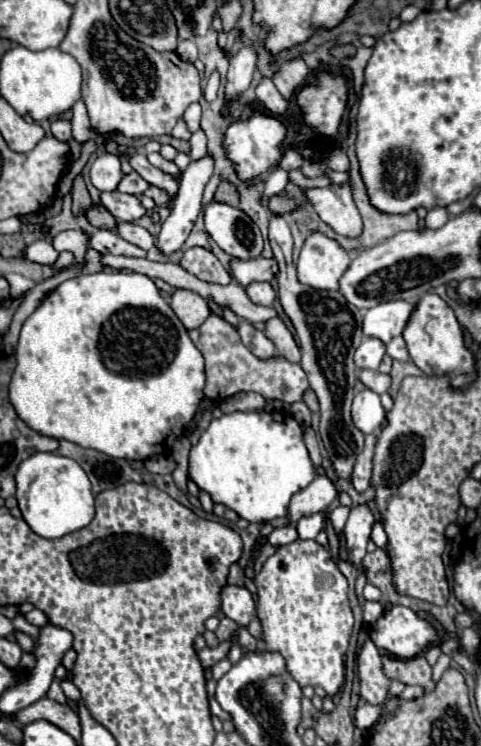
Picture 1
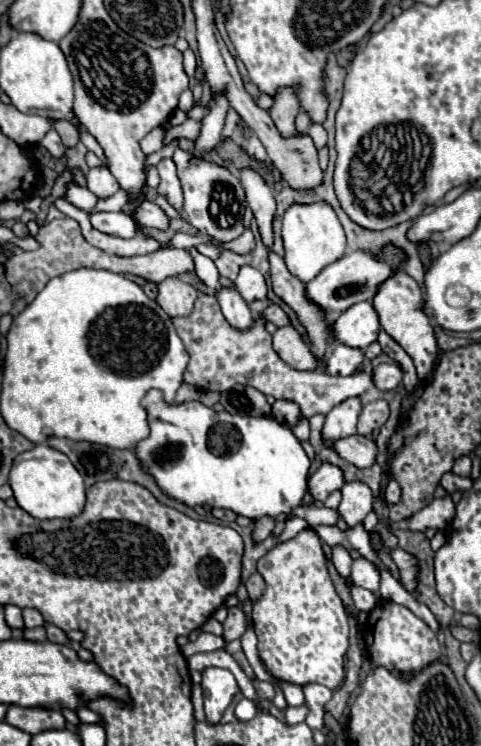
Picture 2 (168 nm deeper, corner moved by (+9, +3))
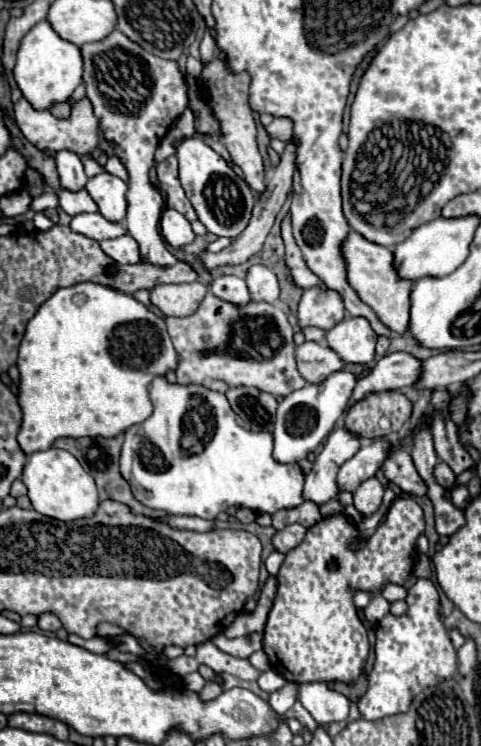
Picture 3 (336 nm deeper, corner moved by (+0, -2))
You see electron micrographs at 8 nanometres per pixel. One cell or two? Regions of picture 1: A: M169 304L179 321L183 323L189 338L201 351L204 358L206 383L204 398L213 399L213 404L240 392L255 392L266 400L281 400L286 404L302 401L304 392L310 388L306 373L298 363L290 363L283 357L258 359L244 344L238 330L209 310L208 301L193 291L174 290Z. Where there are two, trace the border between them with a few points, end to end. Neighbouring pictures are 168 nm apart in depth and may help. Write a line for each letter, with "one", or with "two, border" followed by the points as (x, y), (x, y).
A: two, border (210, 312), (208, 317), (199, 326), (188, 331)

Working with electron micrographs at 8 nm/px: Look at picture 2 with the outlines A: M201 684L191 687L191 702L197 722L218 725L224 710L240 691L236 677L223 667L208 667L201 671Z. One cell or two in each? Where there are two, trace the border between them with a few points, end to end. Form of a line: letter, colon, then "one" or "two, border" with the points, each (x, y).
A: two, border (201, 684), (202, 707), (205, 720)

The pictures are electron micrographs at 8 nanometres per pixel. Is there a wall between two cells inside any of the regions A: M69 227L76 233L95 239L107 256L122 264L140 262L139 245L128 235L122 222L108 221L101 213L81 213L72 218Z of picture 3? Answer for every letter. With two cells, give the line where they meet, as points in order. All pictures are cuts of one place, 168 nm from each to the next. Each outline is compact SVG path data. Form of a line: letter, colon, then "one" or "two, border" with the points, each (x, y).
A: two, border (127, 234), (102, 239), (99, 242)

